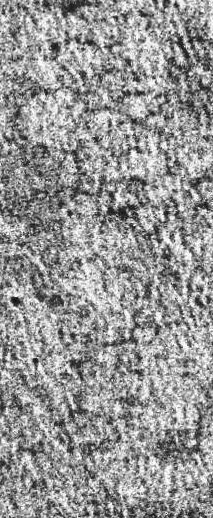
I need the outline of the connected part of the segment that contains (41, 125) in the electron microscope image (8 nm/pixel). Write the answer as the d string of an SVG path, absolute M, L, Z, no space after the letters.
M59 88L59 90L39 90L23 100L23 104L17 110L17 128L23 140L31 144L39 144L43 148L51 150L67 150L75 152L79 142L89 140L89 132L85 126L87 108L81 98L75 96L71 88Z

